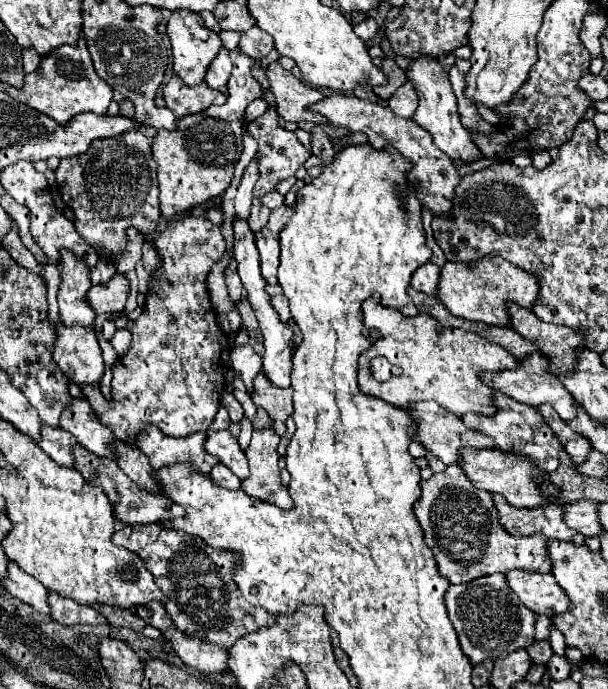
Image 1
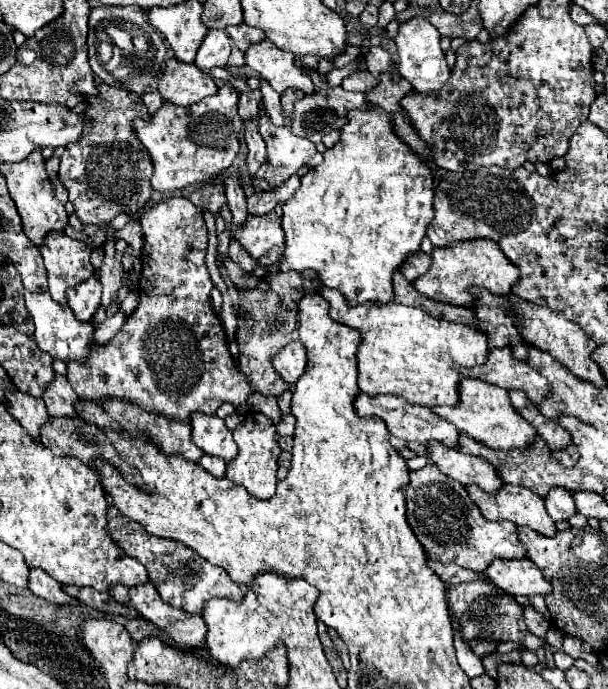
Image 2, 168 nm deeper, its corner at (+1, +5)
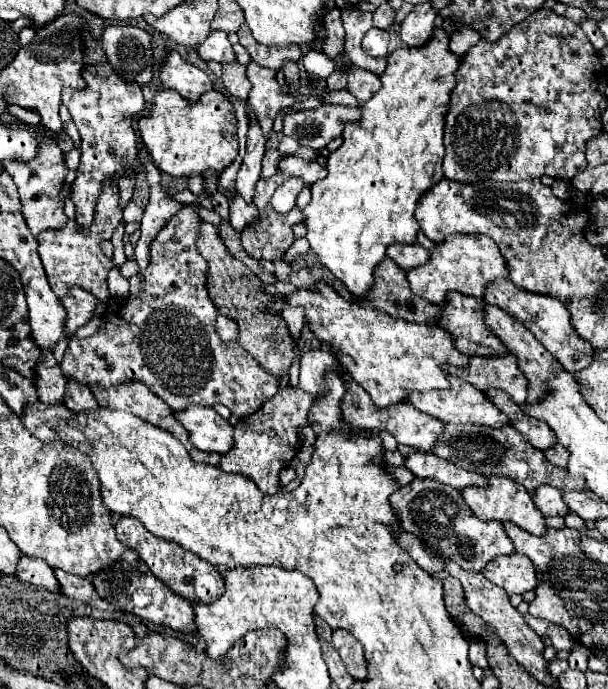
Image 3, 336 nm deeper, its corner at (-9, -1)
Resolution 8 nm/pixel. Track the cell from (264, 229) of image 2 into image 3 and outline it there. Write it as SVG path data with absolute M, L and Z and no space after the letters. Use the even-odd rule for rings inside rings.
M237 195L231 199L229 205L231 205L231 227L237 233L241 233L251 223L255 223L259 217L257 207L243 203L243 199L239 199Z

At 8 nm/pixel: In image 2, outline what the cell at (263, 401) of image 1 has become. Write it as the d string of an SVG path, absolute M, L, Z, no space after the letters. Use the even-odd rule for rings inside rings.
M259 287L255 289L239 289L239 313L241 321L237 325L237 345L239 345L239 367L249 379L253 391L263 393L265 397L279 397L285 389L289 389L289 383L281 379L281 375L273 369L271 357L281 351L289 341L295 337L297 329L297 313L283 309L281 307L281 297L267 289L261 291Z

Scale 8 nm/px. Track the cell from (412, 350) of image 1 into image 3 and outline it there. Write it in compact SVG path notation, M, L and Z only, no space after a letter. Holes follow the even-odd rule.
M317 283L313 289L301 289L293 295L289 295L291 305L303 305L305 307L305 317L315 333L315 337L321 343L327 343L339 357L341 365L345 371L355 379L371 397L371 401L379 409L387 409L389 405L405 403L409 399L411 391L429 391L429 389L445 389L449 387L447 373L443 371L443 363L455 363L461 367L469 365L469 355L463 355L455 347L455 337L437 327L437 325L419 325L419 323L409 323L405 319L395 319L387 315L385 311L375 311L369 305L361 305L355 301L347 301L337 291L327 285L327 283Z

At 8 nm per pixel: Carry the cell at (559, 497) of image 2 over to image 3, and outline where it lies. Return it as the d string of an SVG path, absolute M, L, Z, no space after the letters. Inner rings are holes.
M551 485L539 487L539 491L535 491L533 495L533 503L545 517L567 517L569 513L569 507L565 505L561 491Z

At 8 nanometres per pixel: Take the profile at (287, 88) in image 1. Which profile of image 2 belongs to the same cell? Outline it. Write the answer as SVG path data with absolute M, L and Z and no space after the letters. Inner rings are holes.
M263 39L245 51L245 63L255 69L269 85L283 93L285 89L301 89L303 93L313 93L313 83L307 71L297 65L293 53L285 53Z

